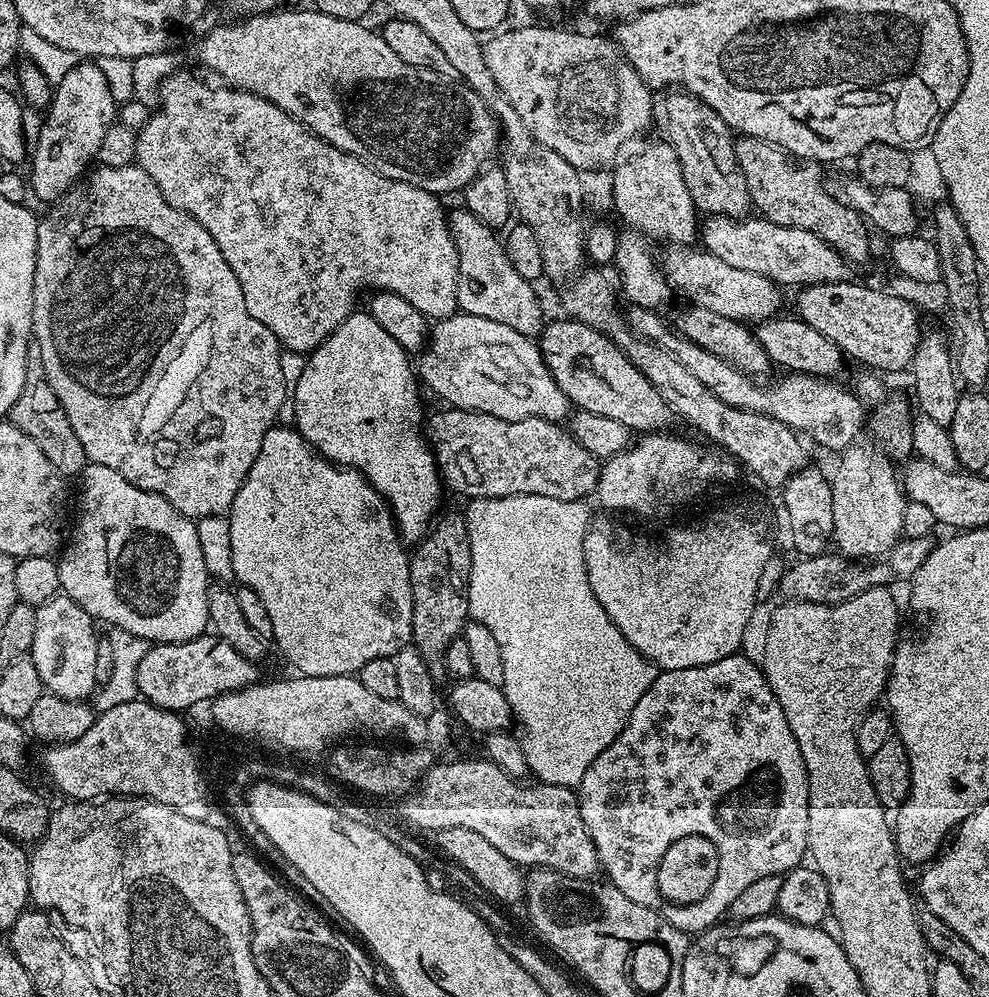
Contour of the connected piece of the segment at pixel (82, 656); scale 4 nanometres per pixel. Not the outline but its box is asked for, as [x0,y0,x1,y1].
[30,594,98,700]

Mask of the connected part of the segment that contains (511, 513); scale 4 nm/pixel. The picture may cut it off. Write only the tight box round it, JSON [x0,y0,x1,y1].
[462,494,658,789]

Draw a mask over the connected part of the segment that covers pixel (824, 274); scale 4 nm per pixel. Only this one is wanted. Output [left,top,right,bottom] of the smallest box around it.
[702,215,849,285]

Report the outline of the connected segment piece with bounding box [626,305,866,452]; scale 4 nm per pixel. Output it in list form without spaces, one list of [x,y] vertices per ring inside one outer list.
[[[631,305],[626,312],[629,327],[641,339],[648,339],[667,349],[676,360],[682,362],[694,378],[698,379],[698,382],[702,382],[711,393],[727,405],[778,418],[793,431],[805,437],[810,436],[816,443],[837,452],[849,447],[857,439],[856,434],[859,430],[861,432],[865,427],[866,410],[863,401],[853,391],[839,388],[837,381],[791,373],[782,376],[782,379],[776,382],[764,385],[764,382],[756,381],[753,377],[731,367],[724,359],[710,354],[704,347],[690,342],[670,328],[668,330],[659,316],[660,314],[653,309],[636,305]]]

